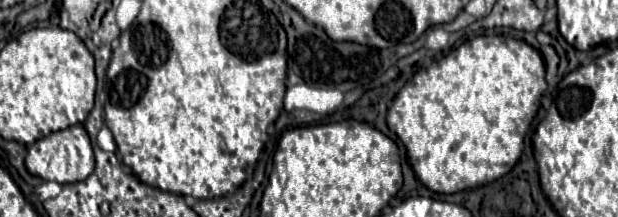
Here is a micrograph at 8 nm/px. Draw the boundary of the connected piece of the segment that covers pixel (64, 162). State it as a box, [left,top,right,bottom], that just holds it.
[25,125,95,183]

